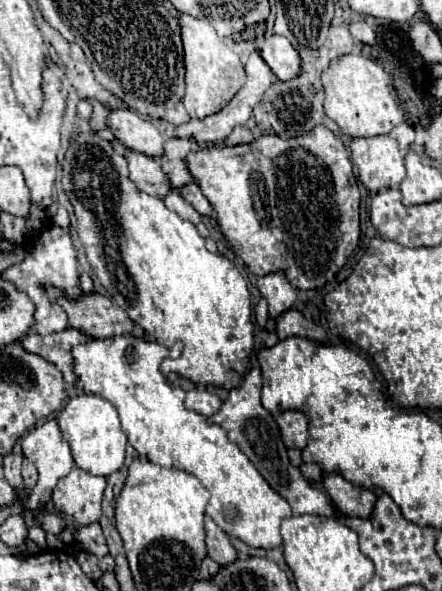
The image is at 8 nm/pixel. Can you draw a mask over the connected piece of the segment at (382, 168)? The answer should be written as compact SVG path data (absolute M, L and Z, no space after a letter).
M391 136L353 138L351 160L359 170L359 180L369 194L379 194L389 188L397 188L405 178L403 152Z

